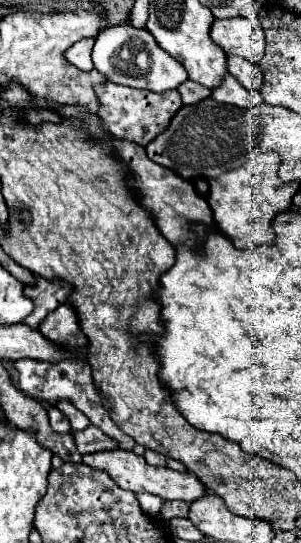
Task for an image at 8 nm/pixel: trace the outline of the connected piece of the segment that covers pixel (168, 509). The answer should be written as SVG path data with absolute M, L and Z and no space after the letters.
M163 501L159 517L169 521L173 517L187 517L187 511L189 511L189 503L187 501Z

